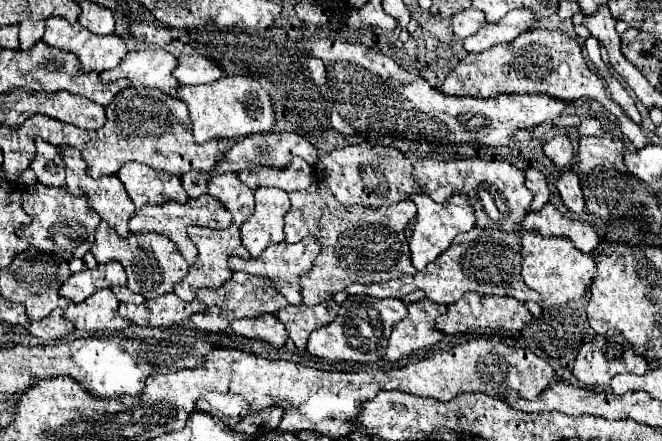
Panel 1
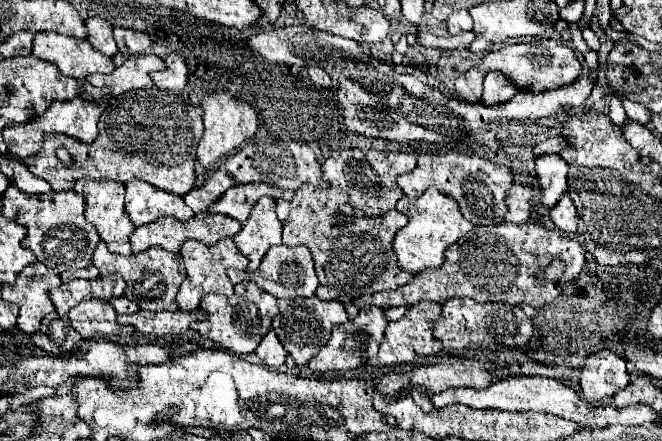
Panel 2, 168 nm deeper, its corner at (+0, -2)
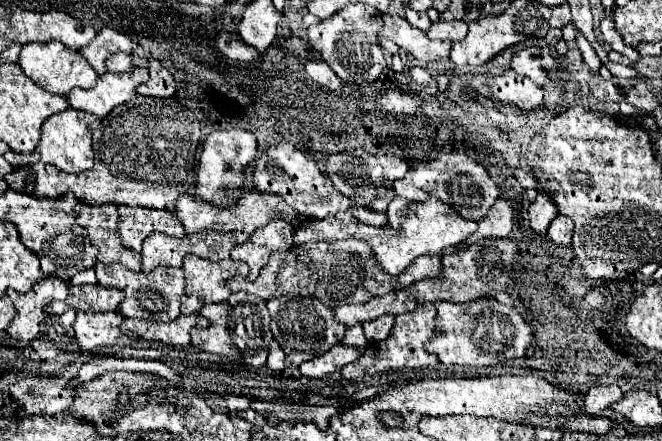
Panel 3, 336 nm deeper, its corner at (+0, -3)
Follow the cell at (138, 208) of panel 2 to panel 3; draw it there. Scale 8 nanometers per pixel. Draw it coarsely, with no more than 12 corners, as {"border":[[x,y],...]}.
{"border":[[119,205],[121,245],[141,253],[149,233],[185,237],[163,209]]}

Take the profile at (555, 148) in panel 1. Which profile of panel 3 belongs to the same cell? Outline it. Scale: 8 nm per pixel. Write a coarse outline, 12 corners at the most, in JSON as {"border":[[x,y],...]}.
{"border":[[545,193],[529,207],[531,229],[547,235],[557,207]]}

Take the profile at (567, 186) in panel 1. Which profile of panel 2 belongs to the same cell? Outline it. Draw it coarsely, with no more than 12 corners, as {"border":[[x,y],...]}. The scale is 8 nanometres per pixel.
{"border":[[569,192],[551,208],[559,230],[575,234],[577,208]]}

